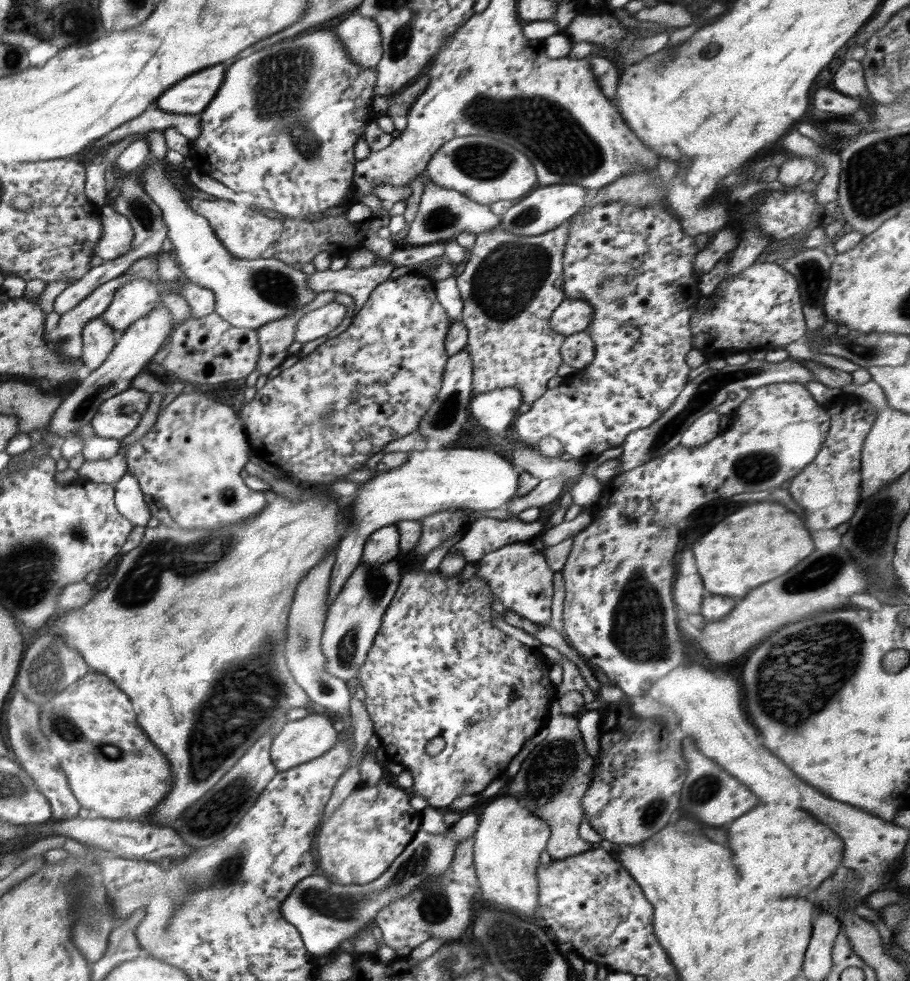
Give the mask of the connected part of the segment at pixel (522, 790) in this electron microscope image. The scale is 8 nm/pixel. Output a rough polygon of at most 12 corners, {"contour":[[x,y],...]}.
{"contour":[[552,701],[548,735],[502,796],[546,821],[553,860],[582,840],[595,758],[578,719]]}

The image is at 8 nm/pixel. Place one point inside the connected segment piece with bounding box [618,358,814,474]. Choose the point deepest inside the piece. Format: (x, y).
(708, 390)

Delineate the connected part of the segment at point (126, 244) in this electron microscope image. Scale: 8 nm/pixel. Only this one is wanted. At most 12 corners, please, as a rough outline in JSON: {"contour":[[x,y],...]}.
{"contour":[[102,206],[105,234],[96,254],[112,260],[130,251],[136,232],[129,217]]}

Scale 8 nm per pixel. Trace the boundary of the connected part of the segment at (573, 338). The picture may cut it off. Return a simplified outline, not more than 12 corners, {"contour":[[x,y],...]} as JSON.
{"contour":[[587,331],[565,337],[560,345],[564,364],[584,370],[595,346]]}

